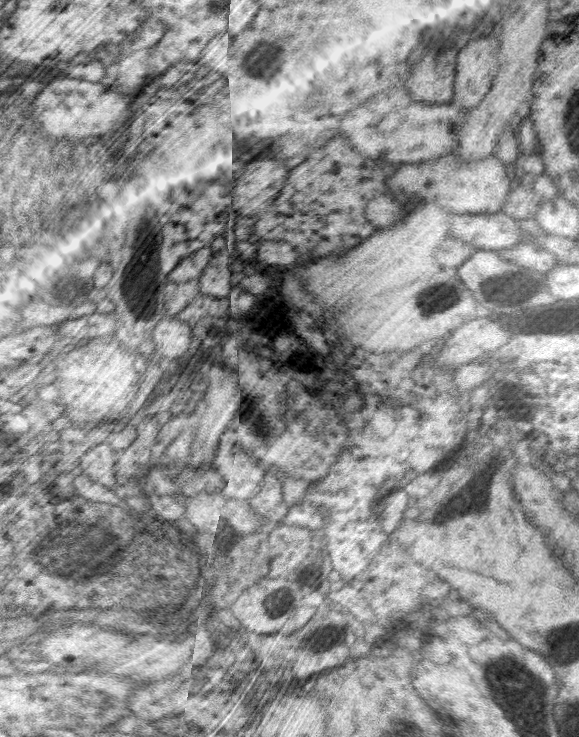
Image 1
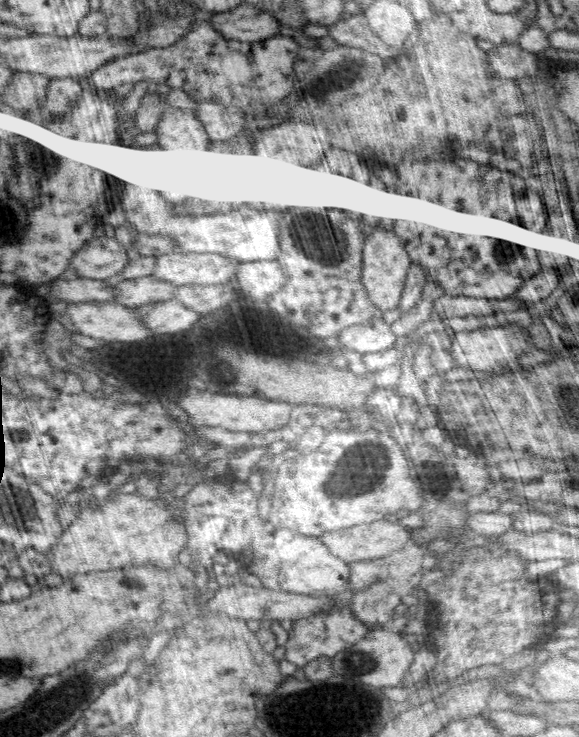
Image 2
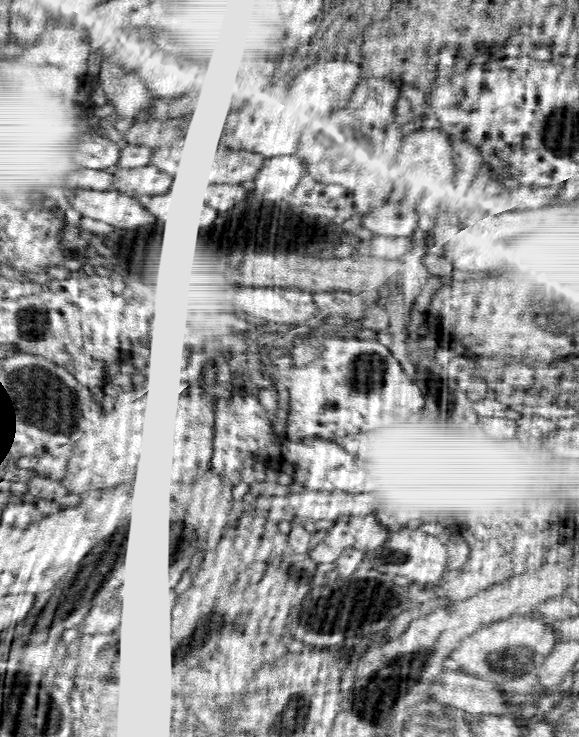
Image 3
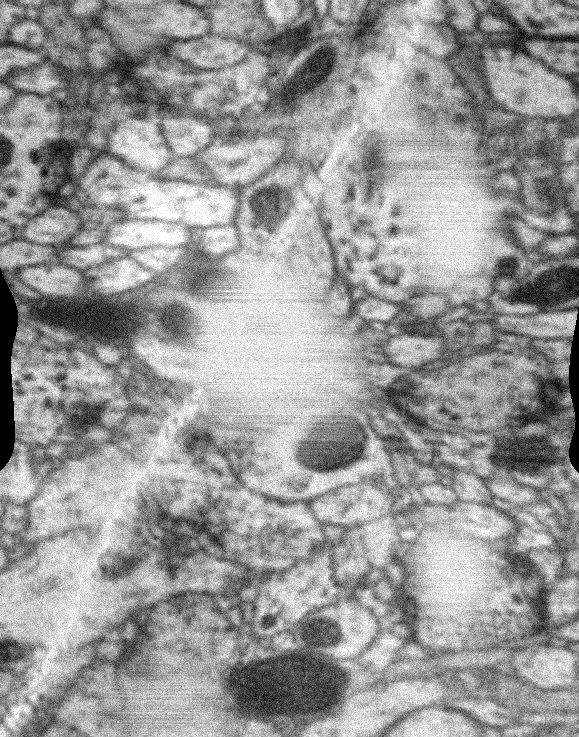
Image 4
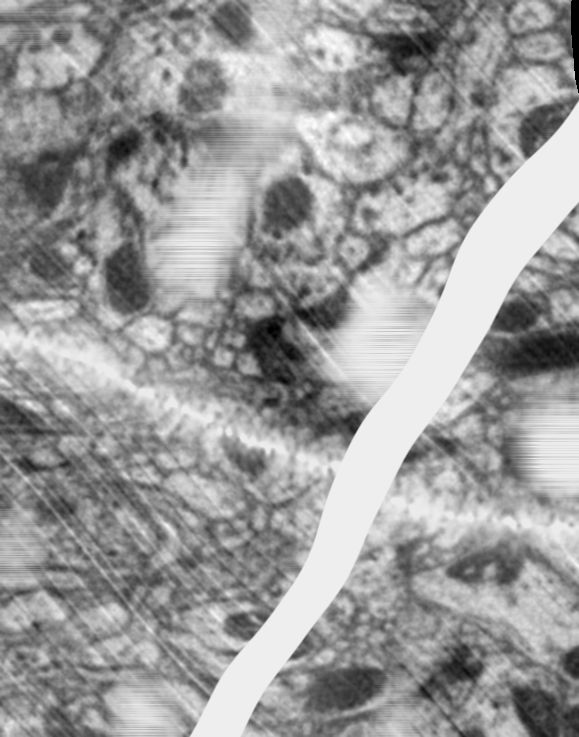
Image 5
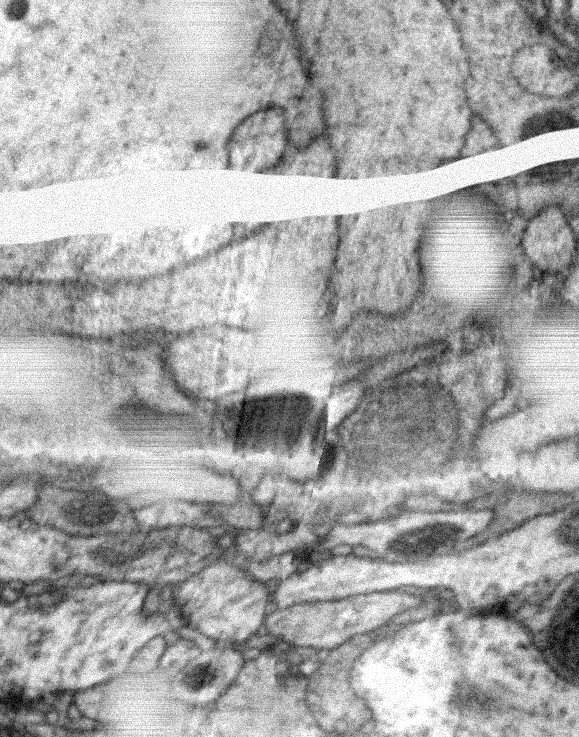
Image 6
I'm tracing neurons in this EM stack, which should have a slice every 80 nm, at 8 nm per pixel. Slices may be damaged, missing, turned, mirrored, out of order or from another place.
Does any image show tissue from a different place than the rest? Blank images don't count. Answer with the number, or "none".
6

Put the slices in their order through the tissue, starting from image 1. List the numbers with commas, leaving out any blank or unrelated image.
1, 5, 4, 2, 3

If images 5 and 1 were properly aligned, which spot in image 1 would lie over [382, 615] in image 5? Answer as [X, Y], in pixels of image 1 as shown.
[348, 571]

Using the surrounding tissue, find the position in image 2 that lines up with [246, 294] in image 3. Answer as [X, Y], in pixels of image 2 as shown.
[232, 404]

